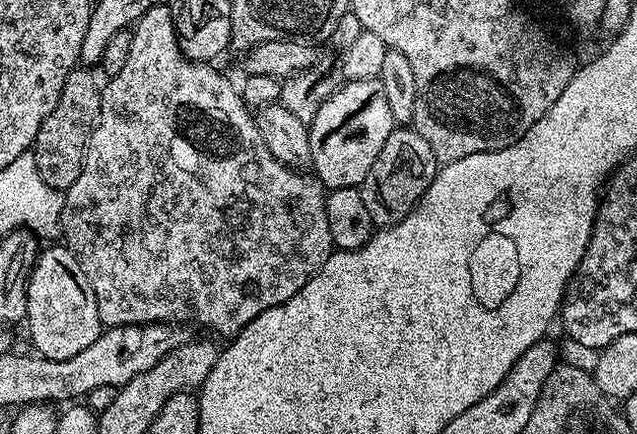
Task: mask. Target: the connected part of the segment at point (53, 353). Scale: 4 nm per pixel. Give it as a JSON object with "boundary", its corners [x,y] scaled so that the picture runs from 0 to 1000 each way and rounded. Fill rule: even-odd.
{"boundary":[[[104,565],[80,567],[63,574],[55,613],[42,641],[42,728],[39,753],[49,767],[49,788],[60,813],[69,825],[83,829],[108,829],[108,820],[121,820],[132,802],[140,802],[146,783],[159,767],[159,744],[152,719],[152,691],[146,664],[140,654],[140,636],[127,627],[127,608],[115,590],[115,581]]]}

